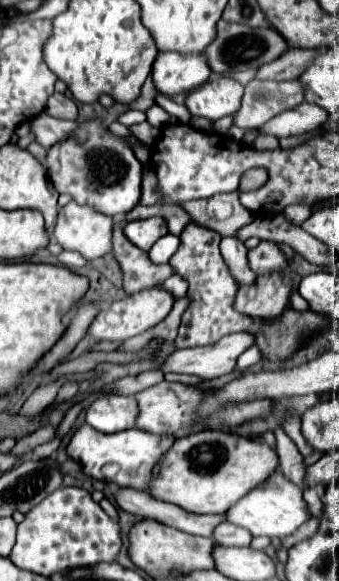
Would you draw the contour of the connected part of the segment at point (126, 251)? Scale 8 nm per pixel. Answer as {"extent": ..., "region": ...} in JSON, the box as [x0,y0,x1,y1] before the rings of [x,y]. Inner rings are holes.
{"extent":[114,223,174,295],"region":[[[124,223],[116,225],[114,231],[114,257],[122,267],[124,273],[124,291],[128,295],[158,287],[164,279],[168,279],[174,271],[170,265],[156,265],[150,261],[146,251],[140,251],[136,245],[132,245],[124,233]]]}

